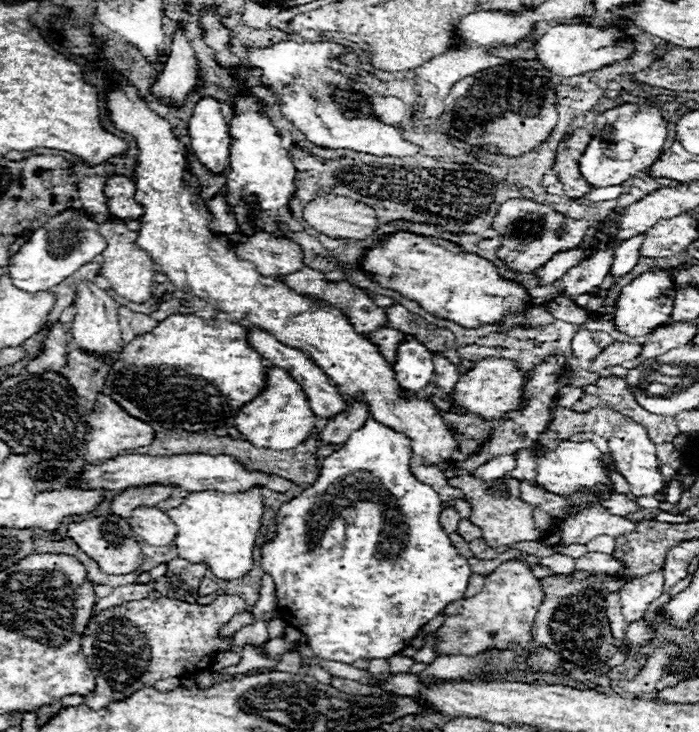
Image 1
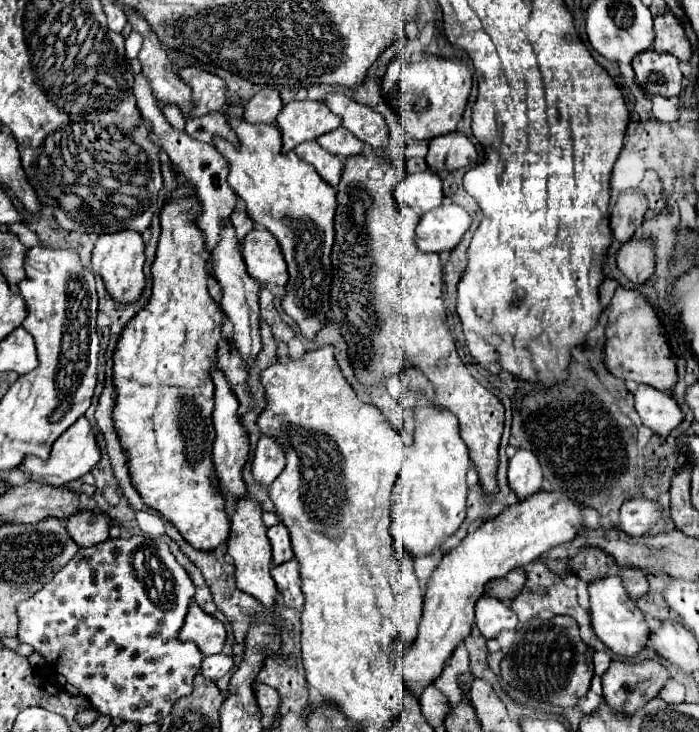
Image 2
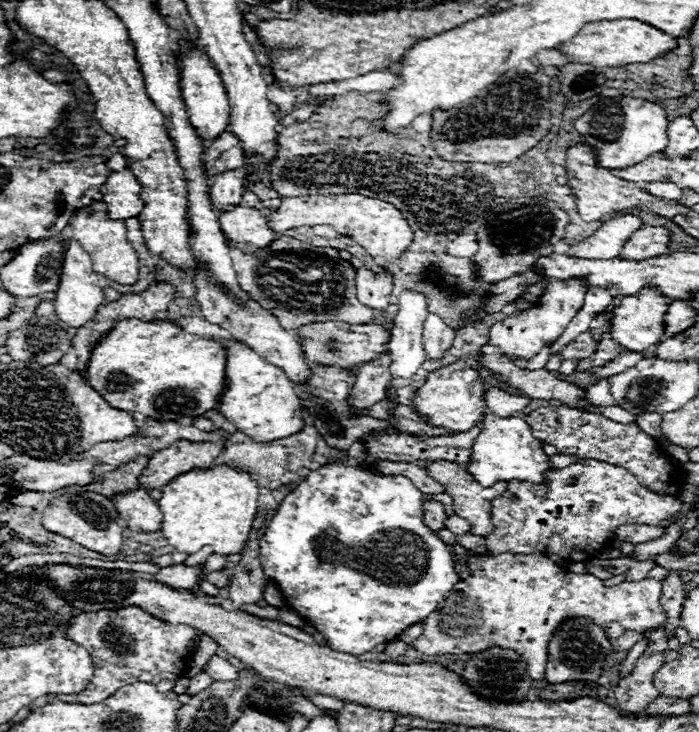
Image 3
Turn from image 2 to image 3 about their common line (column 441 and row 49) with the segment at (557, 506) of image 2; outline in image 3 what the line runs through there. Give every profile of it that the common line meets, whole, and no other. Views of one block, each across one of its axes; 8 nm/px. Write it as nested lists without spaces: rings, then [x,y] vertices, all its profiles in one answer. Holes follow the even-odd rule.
[[[600,20],[600,22],[584,24],[584,28],[568,44],[562,44],[562,52],[572,62],[582,62],[592,66],[626,66],[626,64],[654,60],[662,54],[672,52],[676,46],[678,46],[676,38],[640,20]]]

